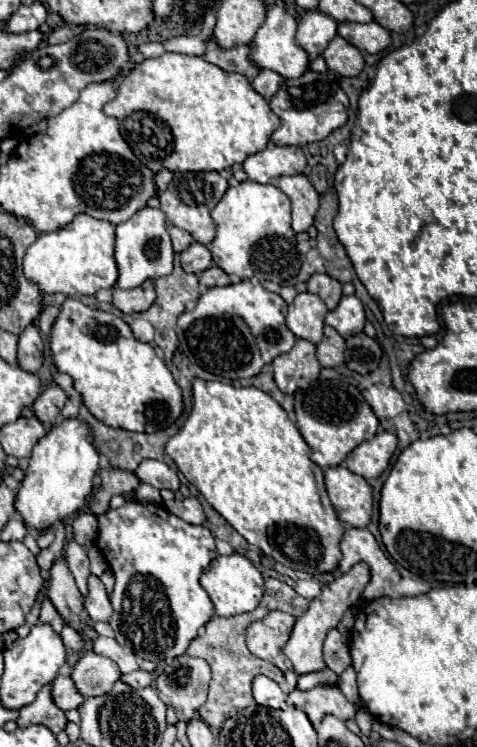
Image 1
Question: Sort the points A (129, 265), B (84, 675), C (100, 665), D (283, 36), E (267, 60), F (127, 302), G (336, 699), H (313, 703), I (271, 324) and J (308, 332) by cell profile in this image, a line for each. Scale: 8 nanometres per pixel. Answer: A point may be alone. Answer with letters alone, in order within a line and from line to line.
A
B C
D E
F
G H
I
J

